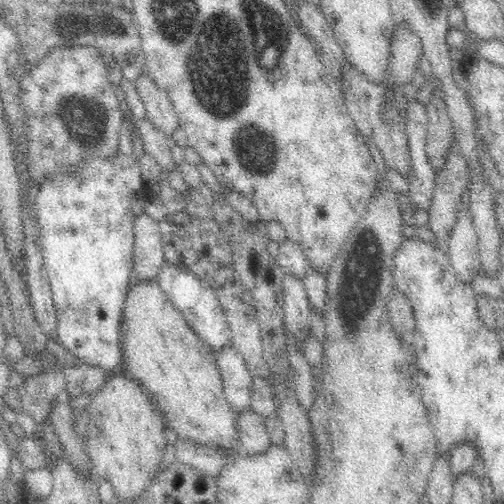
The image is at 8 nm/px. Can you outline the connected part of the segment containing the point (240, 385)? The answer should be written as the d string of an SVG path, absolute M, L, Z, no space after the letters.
M230 343L214 353L228 405L237 413L246 410L250 407L253 381L242 355Z

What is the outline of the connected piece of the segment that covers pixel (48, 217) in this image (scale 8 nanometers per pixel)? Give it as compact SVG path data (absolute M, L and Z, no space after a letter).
M128 149L128 156L120 154L114 162L88 158L72 176L58 176L42 184L36 192L35 213L40 229L41 253L46 278L52 288L51 297L58 323L60 344L81 362L114 372L122 360L120 337L123 306L128 294L128 276L132 276L133 222L138 210L148 202L150 195L137 162L135 151Z

